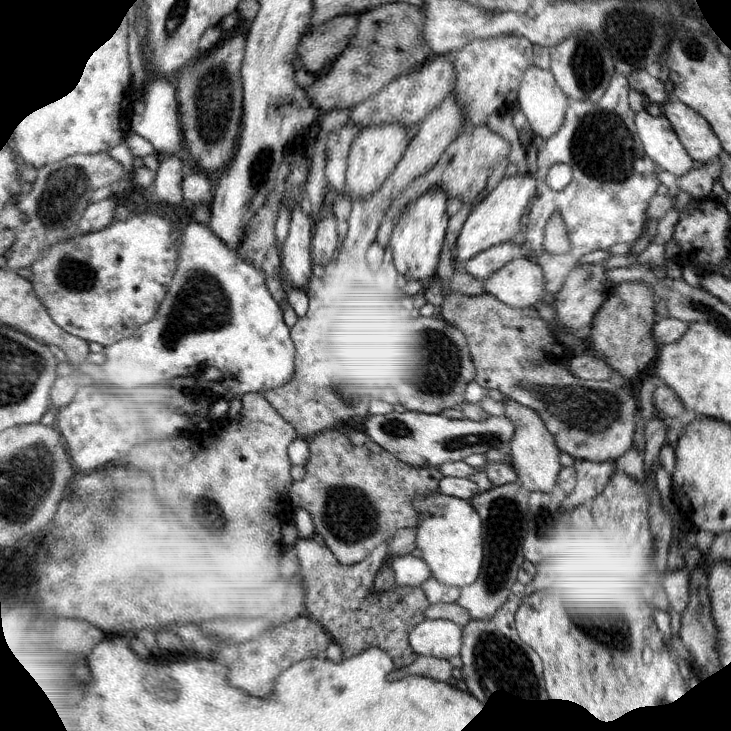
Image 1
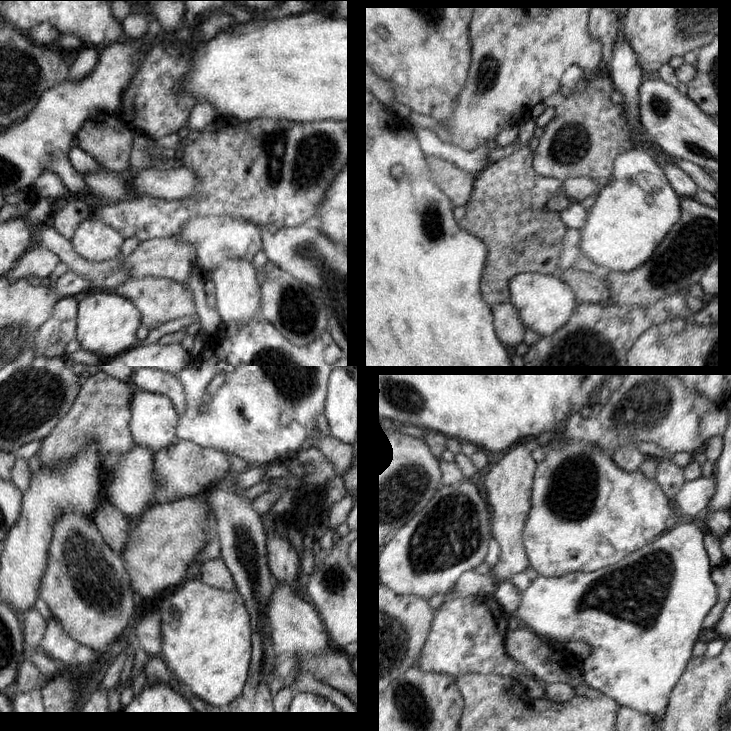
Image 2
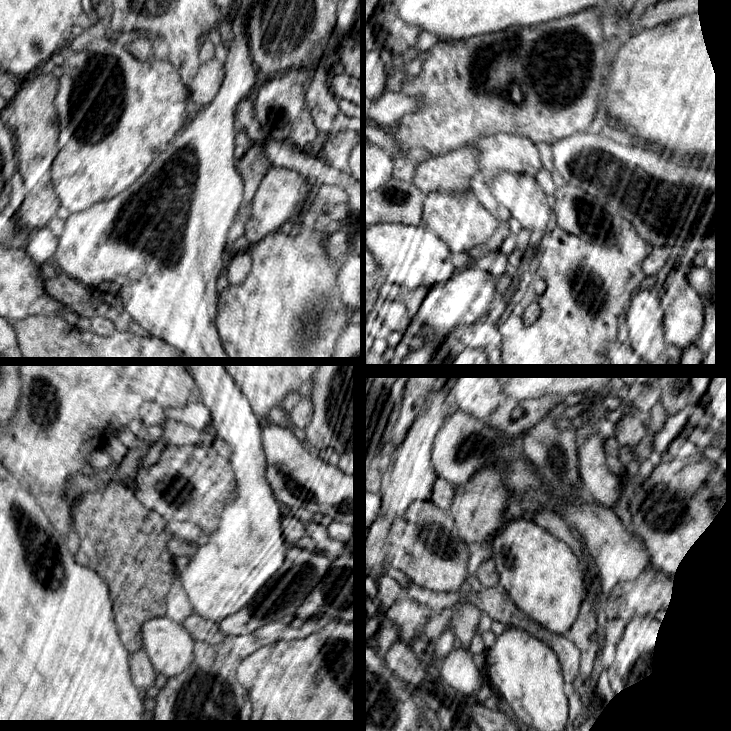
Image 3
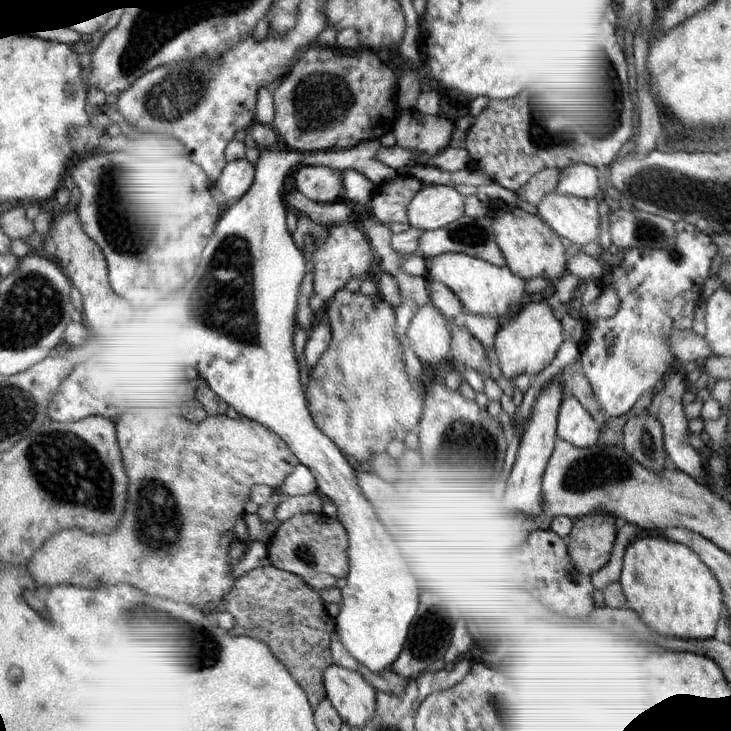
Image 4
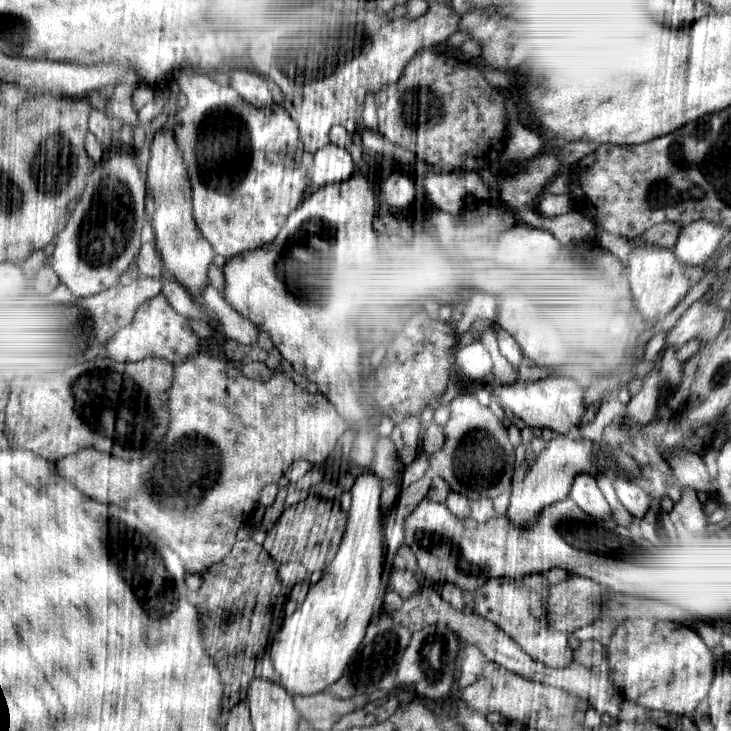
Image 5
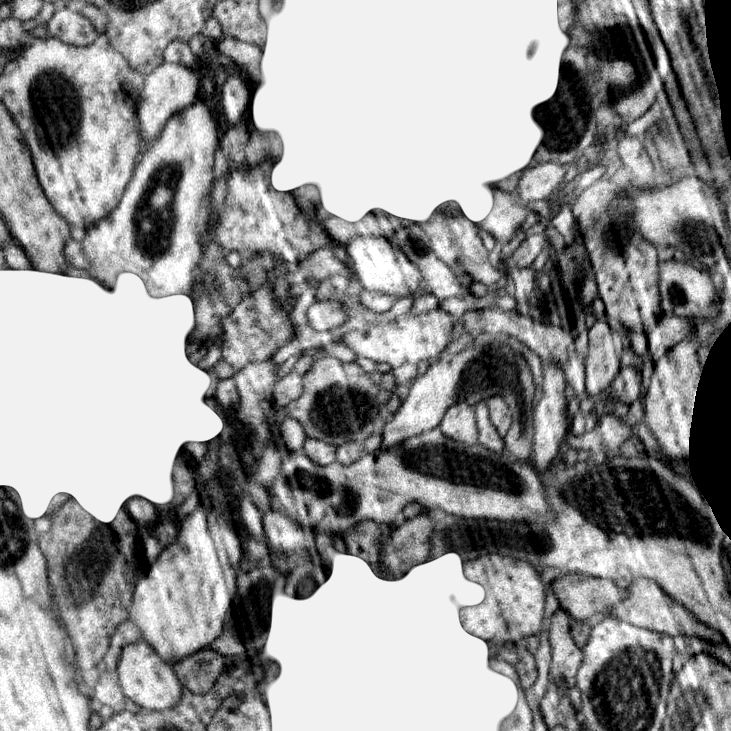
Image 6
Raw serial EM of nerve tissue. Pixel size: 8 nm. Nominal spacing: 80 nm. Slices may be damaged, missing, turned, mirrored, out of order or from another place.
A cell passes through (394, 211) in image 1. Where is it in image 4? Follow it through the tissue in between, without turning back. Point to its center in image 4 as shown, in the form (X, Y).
(530, 248)

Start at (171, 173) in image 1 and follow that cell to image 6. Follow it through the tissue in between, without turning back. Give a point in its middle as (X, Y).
(167, 89)

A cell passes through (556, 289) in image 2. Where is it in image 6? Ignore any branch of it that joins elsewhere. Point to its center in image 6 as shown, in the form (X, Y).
(148, 681)

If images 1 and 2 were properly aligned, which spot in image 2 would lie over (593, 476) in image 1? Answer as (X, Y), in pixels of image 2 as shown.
(62, 644)

